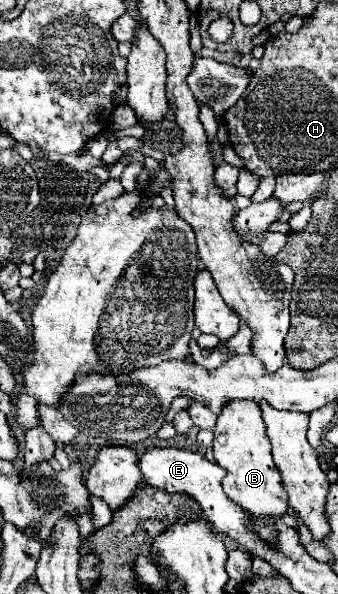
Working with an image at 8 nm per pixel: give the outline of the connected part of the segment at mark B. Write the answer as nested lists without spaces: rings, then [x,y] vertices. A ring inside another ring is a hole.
[[[230,400],[224,404],[214,430],[214,460],[228,472],[222,480],[224,492],[252,514],[254,532],[268,542],[274,542],[274,530],[266,524],[268,518],[280,520],[288,508],[288,496],[282,488],[282,478],[270,456],[270,440],[266,436],[262,410],[254,400]]]

